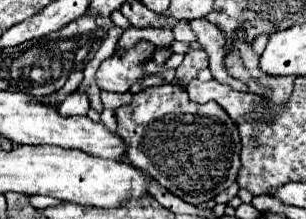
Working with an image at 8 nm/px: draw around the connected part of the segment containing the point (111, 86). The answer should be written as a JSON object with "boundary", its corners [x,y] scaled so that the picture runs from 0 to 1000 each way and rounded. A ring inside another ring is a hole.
{"boundary":[[[451,187],[431,224],[379,224],[366,260],[340,269],[320,306],[310,347],[324,402],[343,402],[343,416],[373,425],[412,425],[438,379],[451,379],[471,352],[471,288],[503,260],[510,215],[484,187]]]}

